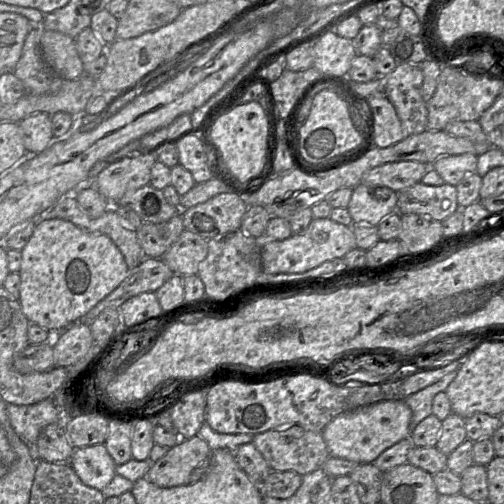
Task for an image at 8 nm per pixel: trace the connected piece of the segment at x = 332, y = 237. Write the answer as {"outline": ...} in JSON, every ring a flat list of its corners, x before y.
{"outline":[[313,218,304,232,294,233,284,240,262,240,261,259,264,274,302,273,322,263,343,258,356,247,351,225,344,225,327,218]]}

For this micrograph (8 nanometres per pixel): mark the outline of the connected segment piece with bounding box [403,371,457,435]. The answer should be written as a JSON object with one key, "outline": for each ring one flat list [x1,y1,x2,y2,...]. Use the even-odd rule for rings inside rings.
{"outline":[[457,371,451,372,438,382,408,396,403,400,412,411,410,435,416,425,432,414,432,402,434,397,440,392,445,392,456,376]]}

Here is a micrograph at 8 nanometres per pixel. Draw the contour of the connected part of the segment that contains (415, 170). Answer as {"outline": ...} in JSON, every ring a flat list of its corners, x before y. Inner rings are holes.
{"outline":[[418,161,388,162,366,172,361,183,398,192,420,182,431,165]]}

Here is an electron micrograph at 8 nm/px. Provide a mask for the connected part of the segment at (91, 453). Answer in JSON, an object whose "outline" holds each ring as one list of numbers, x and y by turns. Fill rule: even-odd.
{"outline":[[104,444,74,448,70,465,87,486,102,490,115,476,116,464]]}

